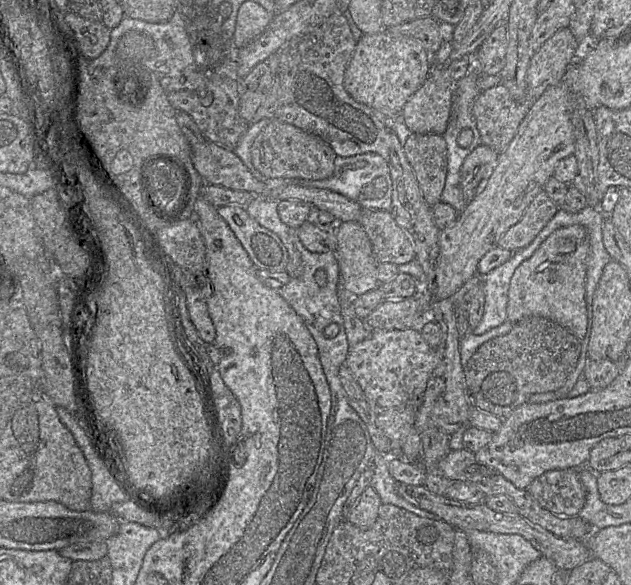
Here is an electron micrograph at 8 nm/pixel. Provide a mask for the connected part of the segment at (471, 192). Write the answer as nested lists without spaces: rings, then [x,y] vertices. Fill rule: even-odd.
[[[486,145],[478,146],[466,157],[460,170],[460,185],[467,203],[485,190],[498,159],[499,154]]]

